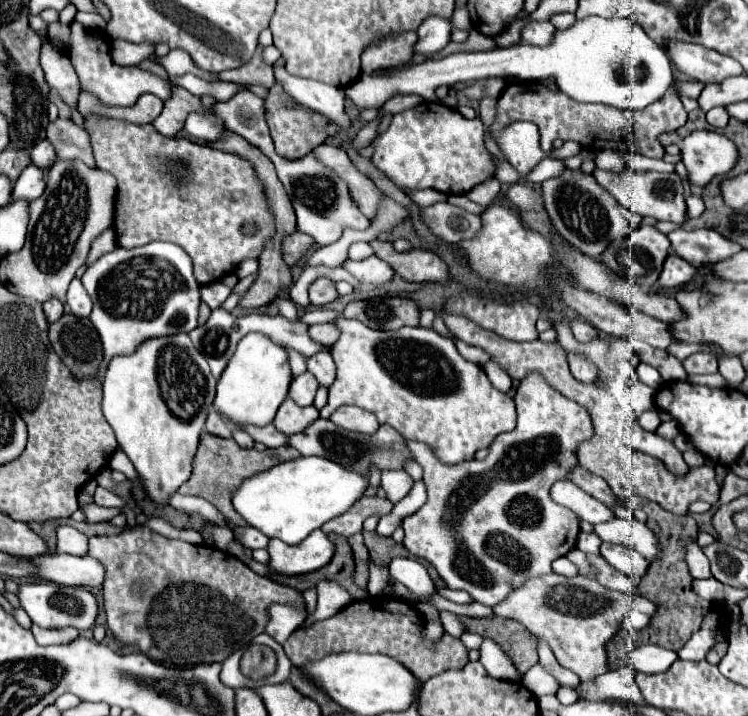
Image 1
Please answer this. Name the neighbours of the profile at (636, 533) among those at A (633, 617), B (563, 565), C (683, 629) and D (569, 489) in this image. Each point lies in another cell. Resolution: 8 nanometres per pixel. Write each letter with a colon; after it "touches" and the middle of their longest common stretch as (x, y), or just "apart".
A: apart
B: apart
C: touches (657, 541)
D: touches (604, 522)

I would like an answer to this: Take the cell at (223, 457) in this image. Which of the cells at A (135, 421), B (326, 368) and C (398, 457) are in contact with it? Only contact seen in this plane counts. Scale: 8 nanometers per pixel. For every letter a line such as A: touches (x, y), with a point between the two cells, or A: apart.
A: touches (192, 462)
B: apart
C: touches (295, 448)

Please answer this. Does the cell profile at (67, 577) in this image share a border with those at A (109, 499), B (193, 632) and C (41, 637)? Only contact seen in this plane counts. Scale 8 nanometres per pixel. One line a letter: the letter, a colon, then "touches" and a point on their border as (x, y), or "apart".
A: apart
B: touches (101, 565)
C: apart

